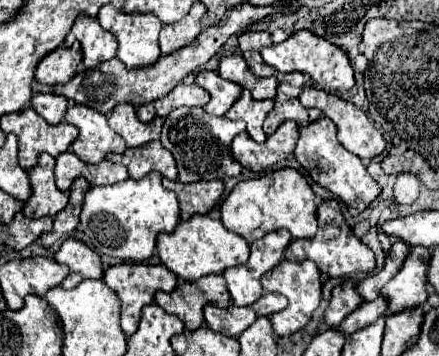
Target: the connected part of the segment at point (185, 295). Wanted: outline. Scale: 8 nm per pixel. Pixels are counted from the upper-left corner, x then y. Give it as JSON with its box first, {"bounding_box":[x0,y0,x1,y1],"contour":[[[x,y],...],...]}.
{"bounding_box":[155,283,207,331],"contour":[[[193,283],[177,285],[177,289],[171,291],[171,293],[159,291],[155,295],[155,301],[167,313],[177,315],[185,323],[185,327],[189,331],[195,331],[197,327],[201,327],[205,323],[205,319],[203,319],[203,307],[207,305],[207,301],[205,301],[205,297],[201,295],[201,291]]]}

